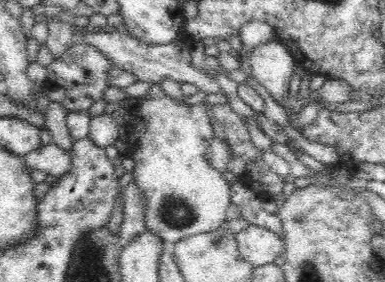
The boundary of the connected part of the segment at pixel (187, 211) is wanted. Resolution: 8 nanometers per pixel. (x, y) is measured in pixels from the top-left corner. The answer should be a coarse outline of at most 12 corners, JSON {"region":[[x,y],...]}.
{"region":[[153,83],[123,137],[145,230],[219,229],[231,186],[206,162],[203,102]]}

